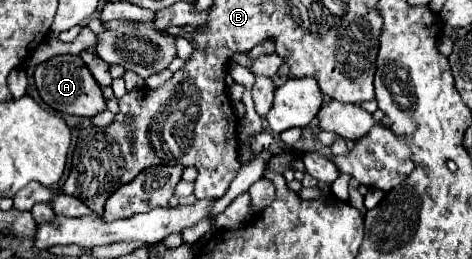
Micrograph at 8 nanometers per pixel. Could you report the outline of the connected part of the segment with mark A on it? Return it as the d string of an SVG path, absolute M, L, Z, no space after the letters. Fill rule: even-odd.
M61 54L39 64L35 68L35 84L45 104L51 106L53 110L75 114L75 116L85 116L85 118L93 118L105 110L107 100L103 98L103 90L93 78L93 74L89 72L89 68L85 66L85 62L81 60L81 56Z

